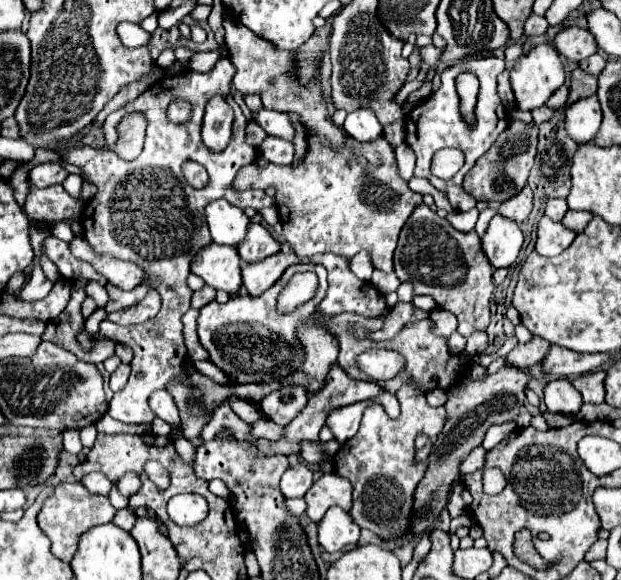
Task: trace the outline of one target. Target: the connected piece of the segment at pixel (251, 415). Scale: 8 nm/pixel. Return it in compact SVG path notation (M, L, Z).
M232 398L230 400L230 406L232 406L232 410L242 418L242 420L246 420L246 422L256 422L256 420L260 420L260 418L264 418L264 414L262 414L262 410L256 406L256 404L248 404L248 402L242 402L242 400L238 400L238 398Z

